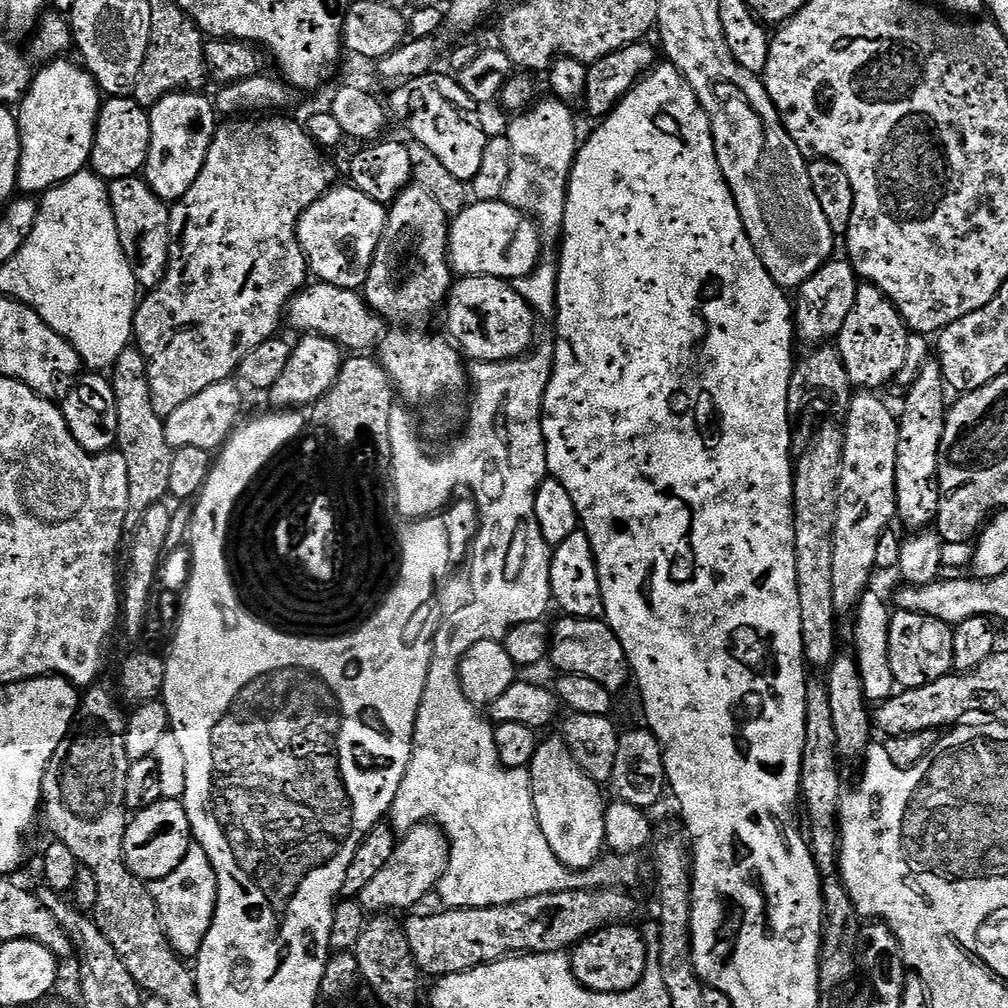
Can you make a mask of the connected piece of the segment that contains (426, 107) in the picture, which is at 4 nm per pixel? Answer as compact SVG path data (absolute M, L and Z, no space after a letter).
M429 74L407 81L408 87L408 128L412 131L411 139L426 146L454 178L471 182L474 174L482 167L482 156L490 139L480 125L478 105L475 100L462 90L459 79L448 76Z

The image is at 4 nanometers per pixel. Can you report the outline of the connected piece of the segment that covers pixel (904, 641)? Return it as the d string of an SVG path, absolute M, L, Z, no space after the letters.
M913 612L891 613L889 626L889 662L895 683L901 689L926 686L949 675L955 662L955 638L953 625L938 618L930 618Z

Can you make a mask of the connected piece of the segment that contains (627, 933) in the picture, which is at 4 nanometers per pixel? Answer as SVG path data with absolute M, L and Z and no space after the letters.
M628 922L610 924L587 936L571 949L572 969L582 986L592 992L628 992L637 988L648 972L648 944Z

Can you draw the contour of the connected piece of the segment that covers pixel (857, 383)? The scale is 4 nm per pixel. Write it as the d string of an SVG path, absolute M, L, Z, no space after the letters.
M861 283L856 289L854 310L842 322L838 337L838 351L853 389L878 390L890 383L908 364L908 336L910 329L890 298L873 284Z

